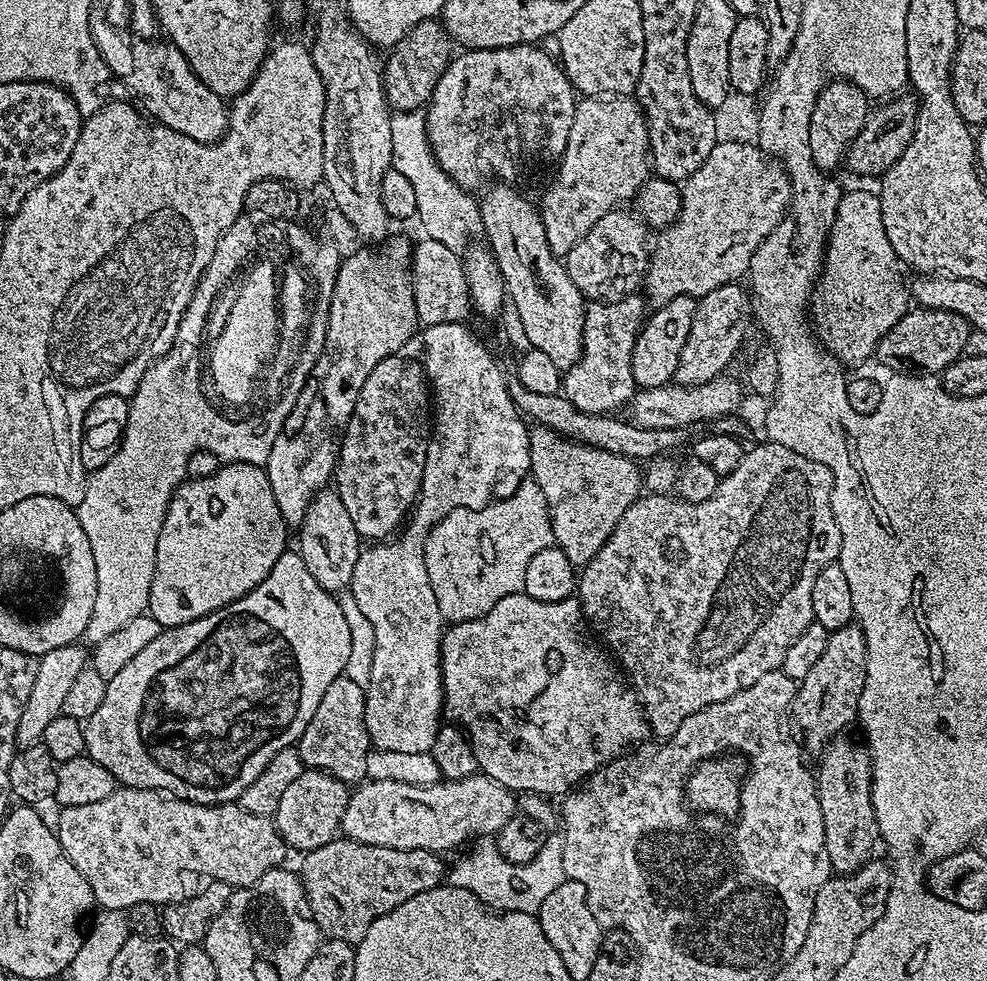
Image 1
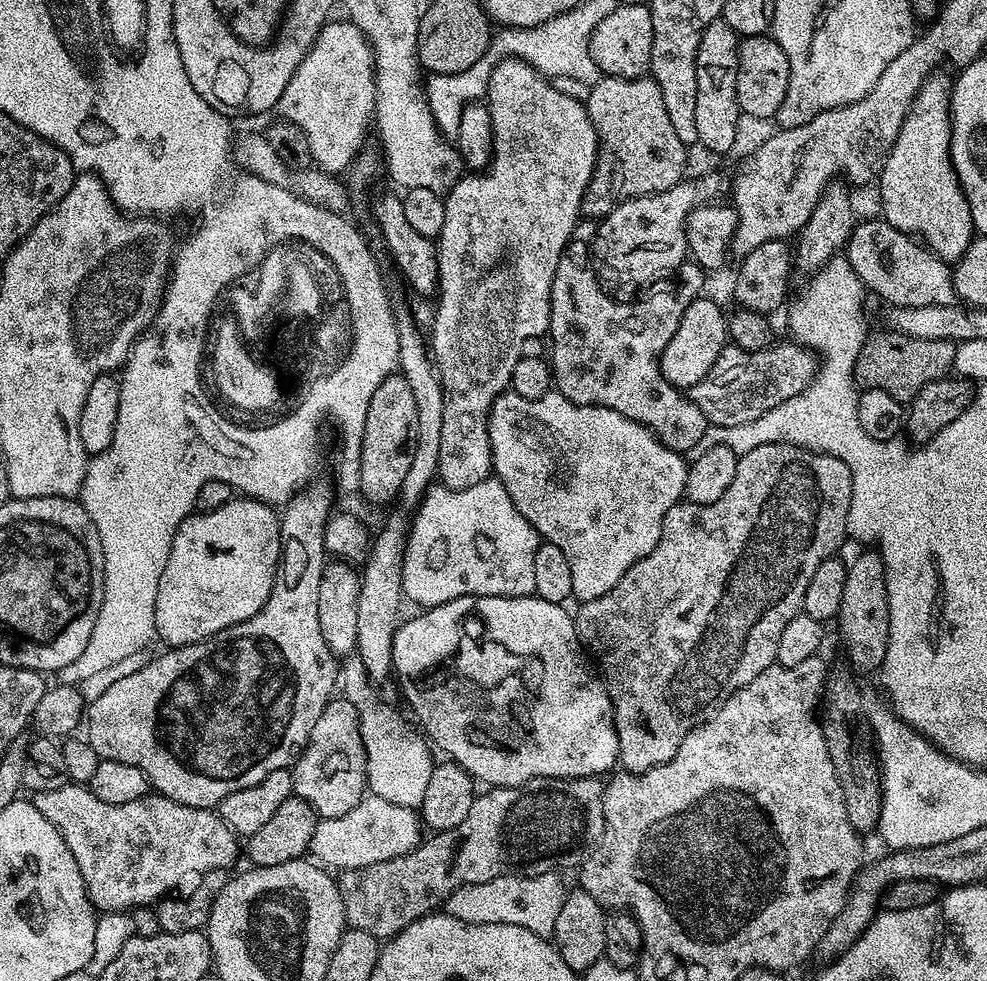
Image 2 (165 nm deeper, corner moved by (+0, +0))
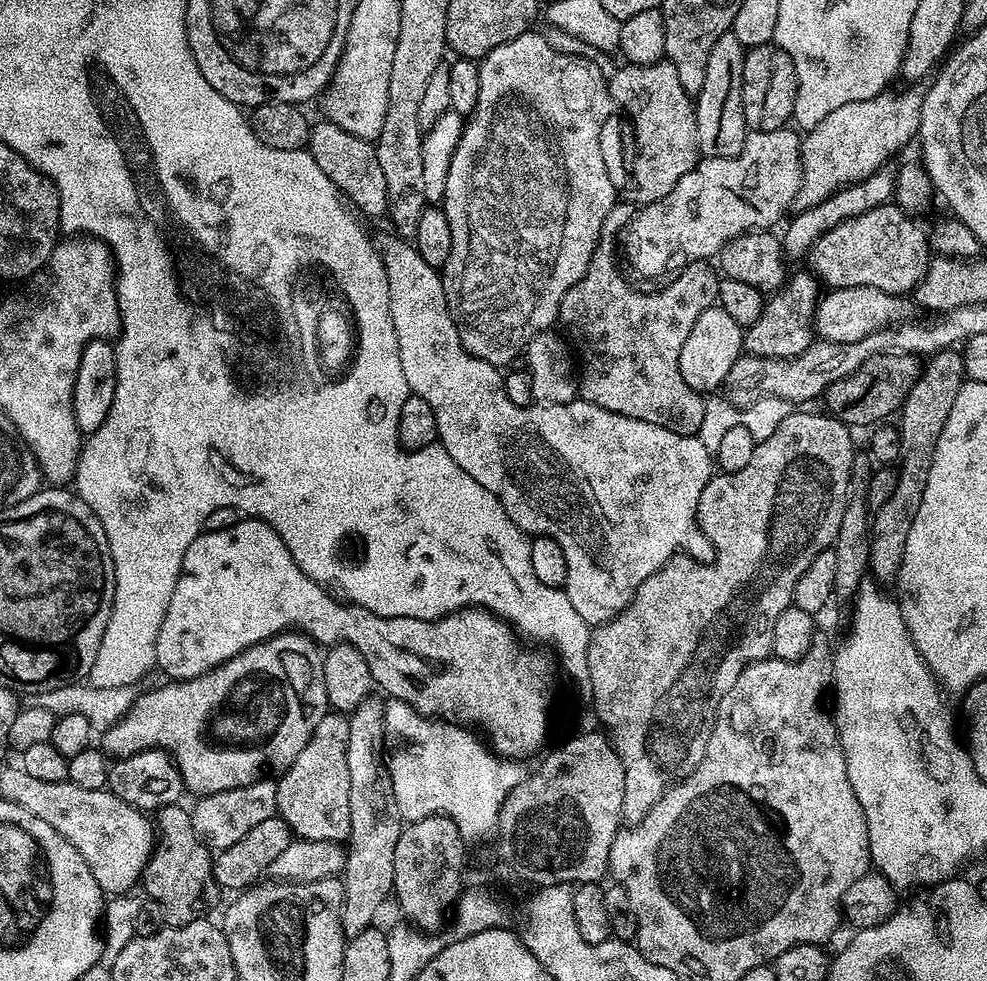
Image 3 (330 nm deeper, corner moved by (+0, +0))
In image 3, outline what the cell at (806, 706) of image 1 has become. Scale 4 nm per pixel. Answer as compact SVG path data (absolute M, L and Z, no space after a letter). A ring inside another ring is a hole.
M956 350L938 352L921 367L918 382L914 382L899 410L900 456L894 494L890 494L890 499L882 502L882 506L875 509L871 517L868 567L877 581L892 582L900 575L906 534L910 534L914 514L918 514L926 481L930 479L930 466L934 462L934 450L938 446L942 426L946 426L946 418L950 418L950 406L954 406L954 398L958 398L958 390L965 382L963 355Z

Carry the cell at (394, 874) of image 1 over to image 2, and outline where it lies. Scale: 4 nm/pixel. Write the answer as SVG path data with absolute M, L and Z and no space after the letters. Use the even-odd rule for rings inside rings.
M591 776L534 778L518 786L489 787L481 791L470 806L470 814L466 814L458 826L429 835L429 840L427 837L417 848L398 858L339 873L338 883L347 927L366 930L366 934L384 942L410 926L410 922L437 911L447 902L450 894L454 894L454 890L467 884L490 882L499 876L537 876L556 872L560 868L575 869L584 863L585 856L604 833L603 797L604 784Z

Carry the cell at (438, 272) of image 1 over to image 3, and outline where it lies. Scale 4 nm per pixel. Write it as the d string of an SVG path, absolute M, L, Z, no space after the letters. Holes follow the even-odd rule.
M321 119L320 124L313 123L308 133L306 151L318 162L322 174L334 182L347 203L359 213L368 216L383 217L388 210L388 195L386 194L386 177L382 174L382 166L378 162L376 145L371 140L363 140L342 126L331 124L329 120Z

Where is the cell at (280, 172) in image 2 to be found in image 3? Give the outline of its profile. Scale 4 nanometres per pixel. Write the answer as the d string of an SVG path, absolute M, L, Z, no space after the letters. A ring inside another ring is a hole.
M389 234L389 236L379 237L377 235L374 243L386 270L386 282L390 294L390 316L394 322L394 334L398 334L398 358L402 361L402 374L406 374L409 393L413 396L421 396L430 406L430 410L434 410L436 435L439 444L446 450L446 454L450 454L450 458L454 458L454 462L458 462L458 466L462 466L462 470L466 470L466 474L470 474L470 478L474 478L474 482L486 486L486 490L490 490L490 494L494 494L494 498L498 498L498 502L502 502L506 514L514 524L520 527L521 533L549 536L554 538L554 542L558 542L558 546L562 546L562 550L566 550L568 577L564 583L564 593L570 598L574 610L578 610L579 616L589 626L605 624L607 620L613 620L619 612L624 611L634 598L638 586L642 586L642 582L646 582L646 578L650 578L673 556L686 550L687 555L694 560L701 562L715 560L714 546L710 542L710 538L706 538L706 534L696 521L698 498L702 498L702 490L706 490L708 481L714 475L713 453L708 452L706 446L702 446L699 435L678 434L674 430L666 430L662 426L654 426L650 422L626 418L622 414L602 410L602 406L594 406L579 398L575 398L568 404L541 404L526 408L514 406L514 402L510 402L510 398L506 398L504 376L501 369L495 364L474 358L474 354L470 354L466 350L466 346L462 346L462 340L458 338L458 328L448 309L441 273L432 268L430 262L426 262L426 258L422 258L422 254L418 254L415 243L409 242L403 236Z

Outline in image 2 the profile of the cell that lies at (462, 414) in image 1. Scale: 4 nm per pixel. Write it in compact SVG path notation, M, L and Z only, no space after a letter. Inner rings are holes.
M507 59L500 62L492 71L486 95L486 103L492 119L494 134L494 150L492 160L483 170L461 175L460 179L448 189L444 196L446 222L442 222L442 230L438 237L438 270L440 271L440 287L436 304L436 317L432 320L432 340L430 336L430 355L438 373L438 379L444 388L444 409L442 410L442 446L438 450L438 480L443 487L454 490L466 490L466 486L474 486L478 482L489 479L493 475L492 451L488 437L488 410L497 396L509 391L514 362L520 360L522 342L543 337L548 331L548 315L550 314L550 298L554 270L558 270L558 258L562 258L562 250L568 241L573 239L576 225L581 219L582 198L586 186L592 181L592 171L596 165L598 141L596 131L588 117L588 110L583 99L575 100L568 92L559 92L551 79L540 75L526 61Z

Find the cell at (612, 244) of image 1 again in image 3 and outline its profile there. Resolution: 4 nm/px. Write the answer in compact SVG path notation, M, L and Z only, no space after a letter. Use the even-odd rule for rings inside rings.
M788 126L765 132L749 131L737 156L697 159L694 167L682 174L682 178L678 178L678 186L674 186L674 190L670 190L666 198L637 207L630 222L626 222L626 226L620 229L618 260L623 271L633 281L641 280L636 281L641 285L656 286L671 280L677 272L695 260L711 261L719 257L726 242L738 238L744 232L768 230L776 226L772 224L779 225L785 219L784 211L792 208L800 183L804 180L804 165L800 155L801 139L801 133Z

